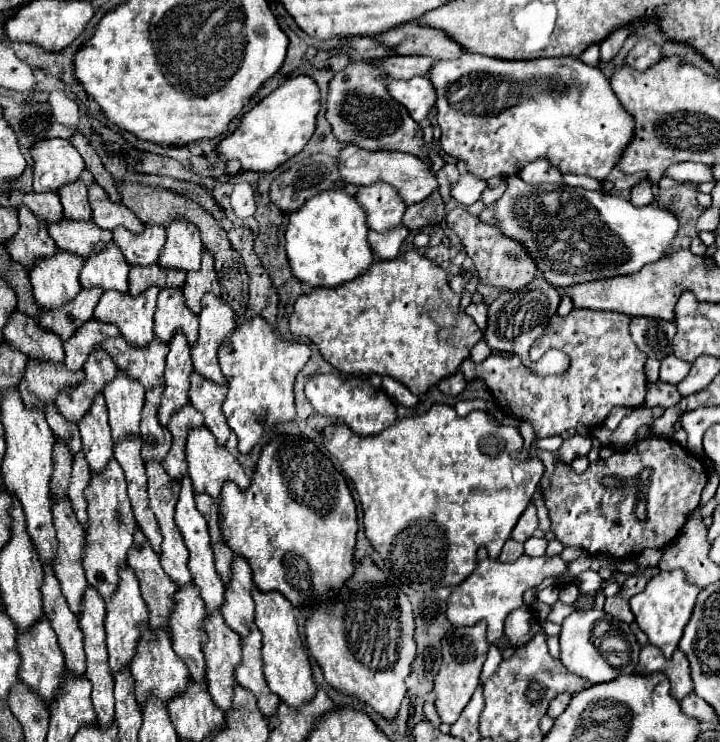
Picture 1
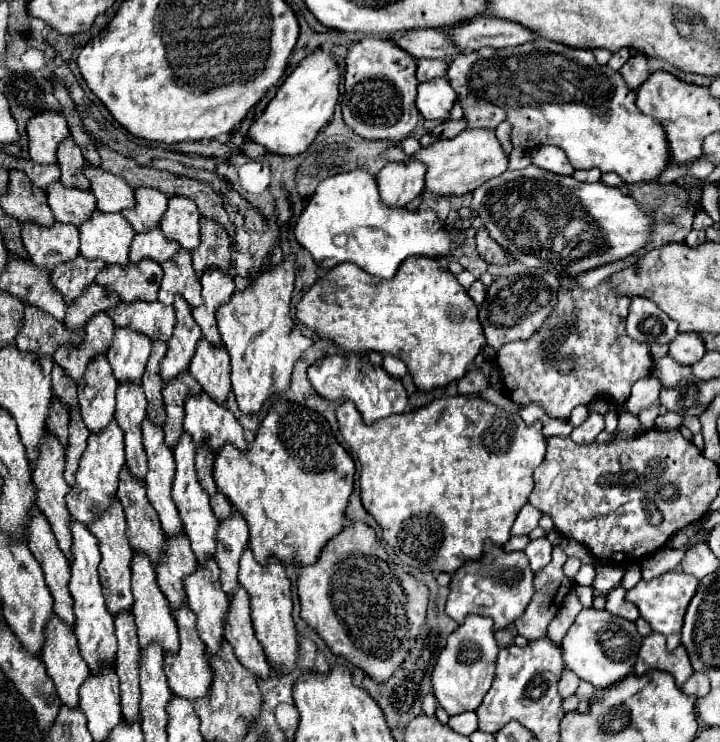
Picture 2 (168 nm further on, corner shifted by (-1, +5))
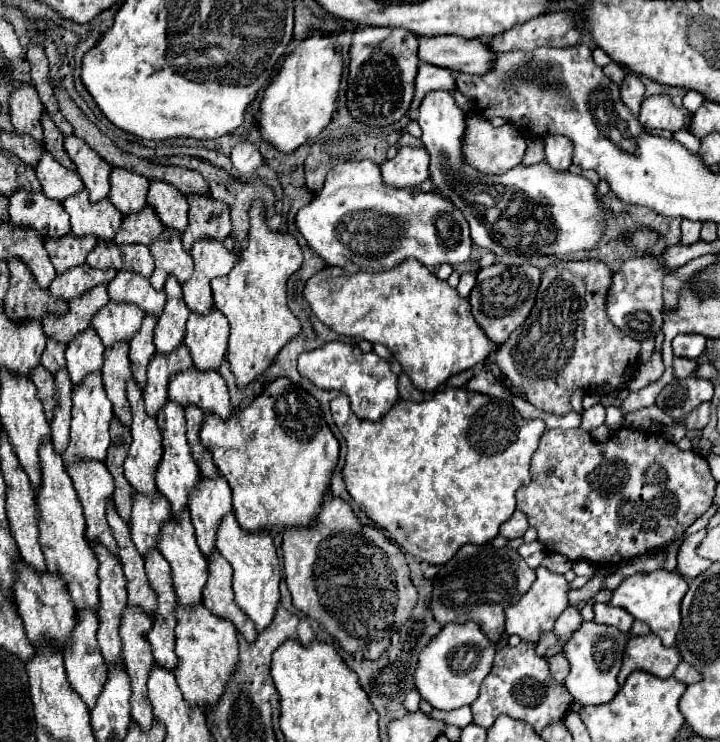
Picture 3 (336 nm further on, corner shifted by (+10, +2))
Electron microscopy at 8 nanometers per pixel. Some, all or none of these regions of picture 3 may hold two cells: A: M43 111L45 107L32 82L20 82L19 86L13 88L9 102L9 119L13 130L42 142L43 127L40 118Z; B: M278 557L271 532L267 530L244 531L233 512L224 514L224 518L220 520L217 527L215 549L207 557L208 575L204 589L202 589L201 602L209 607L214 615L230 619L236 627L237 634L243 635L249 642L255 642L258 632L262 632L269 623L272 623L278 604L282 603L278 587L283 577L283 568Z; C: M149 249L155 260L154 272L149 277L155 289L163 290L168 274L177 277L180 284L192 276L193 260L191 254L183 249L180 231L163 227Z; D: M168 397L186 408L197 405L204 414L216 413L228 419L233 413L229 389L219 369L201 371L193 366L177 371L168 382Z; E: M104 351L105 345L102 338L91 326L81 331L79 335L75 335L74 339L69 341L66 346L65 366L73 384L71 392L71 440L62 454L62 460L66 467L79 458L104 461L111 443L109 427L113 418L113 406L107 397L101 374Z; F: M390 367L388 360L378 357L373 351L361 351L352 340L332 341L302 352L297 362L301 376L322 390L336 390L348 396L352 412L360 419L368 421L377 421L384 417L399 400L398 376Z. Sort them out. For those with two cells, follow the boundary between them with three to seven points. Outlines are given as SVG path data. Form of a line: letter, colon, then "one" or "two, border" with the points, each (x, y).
A: one
B: two, border (215, 548), (231, 566), (234, 601), (259, 631)
C: one
D: one
E: two, border (100, 372), (97, 370), (90, 372), (81, 381), (73, 384)
F: one

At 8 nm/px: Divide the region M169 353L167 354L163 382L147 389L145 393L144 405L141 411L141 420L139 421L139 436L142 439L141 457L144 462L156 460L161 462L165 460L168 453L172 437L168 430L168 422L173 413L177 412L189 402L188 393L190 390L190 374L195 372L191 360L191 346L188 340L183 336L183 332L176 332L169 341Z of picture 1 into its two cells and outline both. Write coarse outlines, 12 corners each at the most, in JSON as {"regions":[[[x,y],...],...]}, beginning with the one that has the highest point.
{"regions":[[[183,332],[170,339],[157,409],[168,426],[189,402],[195,372],[191,346]],[[163,384],[147,389],[139,421],[144,462],[165,460],[172,437],[159,424]]]}

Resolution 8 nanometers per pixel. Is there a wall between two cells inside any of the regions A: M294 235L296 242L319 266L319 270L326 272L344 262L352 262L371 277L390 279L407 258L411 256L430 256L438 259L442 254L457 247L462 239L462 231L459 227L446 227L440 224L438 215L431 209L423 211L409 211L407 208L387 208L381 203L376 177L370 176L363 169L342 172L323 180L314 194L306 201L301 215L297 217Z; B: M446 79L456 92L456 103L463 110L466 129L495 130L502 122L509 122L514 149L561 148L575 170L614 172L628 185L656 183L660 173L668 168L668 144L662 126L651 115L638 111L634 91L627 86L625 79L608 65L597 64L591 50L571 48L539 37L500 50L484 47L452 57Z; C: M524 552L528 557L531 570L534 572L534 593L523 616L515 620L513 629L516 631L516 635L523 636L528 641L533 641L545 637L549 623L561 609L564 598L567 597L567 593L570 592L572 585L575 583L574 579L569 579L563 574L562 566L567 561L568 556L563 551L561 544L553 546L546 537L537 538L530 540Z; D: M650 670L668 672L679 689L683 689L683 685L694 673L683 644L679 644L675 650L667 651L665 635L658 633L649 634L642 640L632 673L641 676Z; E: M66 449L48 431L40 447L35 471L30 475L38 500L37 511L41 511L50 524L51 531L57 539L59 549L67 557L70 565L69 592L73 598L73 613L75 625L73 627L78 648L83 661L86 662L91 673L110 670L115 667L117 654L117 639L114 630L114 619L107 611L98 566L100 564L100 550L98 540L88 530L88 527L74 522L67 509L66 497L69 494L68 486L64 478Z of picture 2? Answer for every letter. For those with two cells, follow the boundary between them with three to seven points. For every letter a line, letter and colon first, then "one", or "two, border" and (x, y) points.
A: one
B: one
C: two, border (554, 546), (551, 549), (551, 559), (534, 575)
D: one
E: two, border (71, 519), (69, 529), (72, 559), (69, 562)

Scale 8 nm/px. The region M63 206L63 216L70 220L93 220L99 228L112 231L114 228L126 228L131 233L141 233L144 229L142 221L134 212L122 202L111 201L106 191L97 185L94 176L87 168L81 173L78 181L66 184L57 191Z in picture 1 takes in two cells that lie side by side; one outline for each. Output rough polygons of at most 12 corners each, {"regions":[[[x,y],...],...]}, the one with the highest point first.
{"regions":[[[84,168],[78,181],[57,191],[63,216],[70,220],[91,220],[88,193],[95,182]],[[93,182],[91,220],[112,231],[141,233],[142,221],[122,202],[111,201]]]}

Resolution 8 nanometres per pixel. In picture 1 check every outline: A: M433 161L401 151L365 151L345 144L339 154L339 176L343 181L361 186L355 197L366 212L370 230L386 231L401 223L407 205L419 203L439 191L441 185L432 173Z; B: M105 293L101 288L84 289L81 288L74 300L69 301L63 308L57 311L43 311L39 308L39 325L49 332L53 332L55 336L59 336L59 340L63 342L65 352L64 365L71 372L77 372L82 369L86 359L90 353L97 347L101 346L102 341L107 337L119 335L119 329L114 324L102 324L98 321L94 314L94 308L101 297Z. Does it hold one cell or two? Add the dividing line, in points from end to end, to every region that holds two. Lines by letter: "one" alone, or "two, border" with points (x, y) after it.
A: two, border (361, 186), (372, 184), (376, 181), (389, 183), (407, 204)
B: two, border (92, 318), (83, 323), (68, 340), (63, 342)

